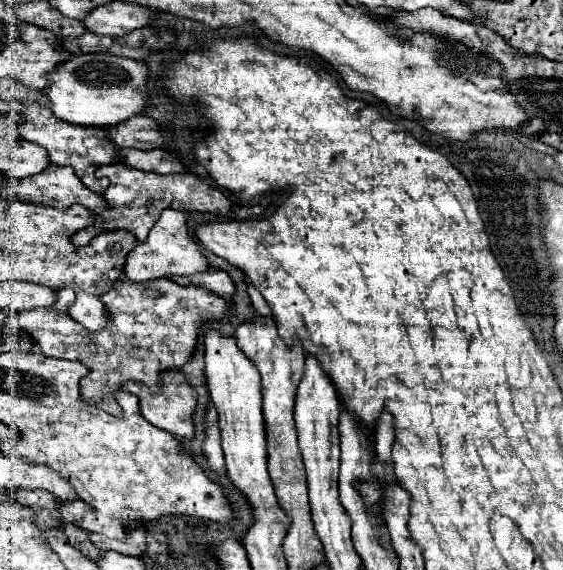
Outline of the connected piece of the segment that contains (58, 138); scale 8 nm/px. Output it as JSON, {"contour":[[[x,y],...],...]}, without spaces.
{"contour":[[[39,99],[39,101],[31,103],[27,107],[27,111],[23,113],[23,117],[25,117],[25,123],[19,127],[21,137],[45,147],[49,151],[49,157],[53,163],[71,165],[75,169],[77,177],[81,179],[81,183],[83,183],[83,177],[87,177],[87,175],[95,177],[95,169],[99,165],[121,161],[121,159],[117,159],[119,147],[113,141],[109,141],[109,137],[105,135],[105,131],[101,127],[75,127],[71,123],[65,123],[63,119],[53,117],[53,111],[49,111],[47,99]]]}

